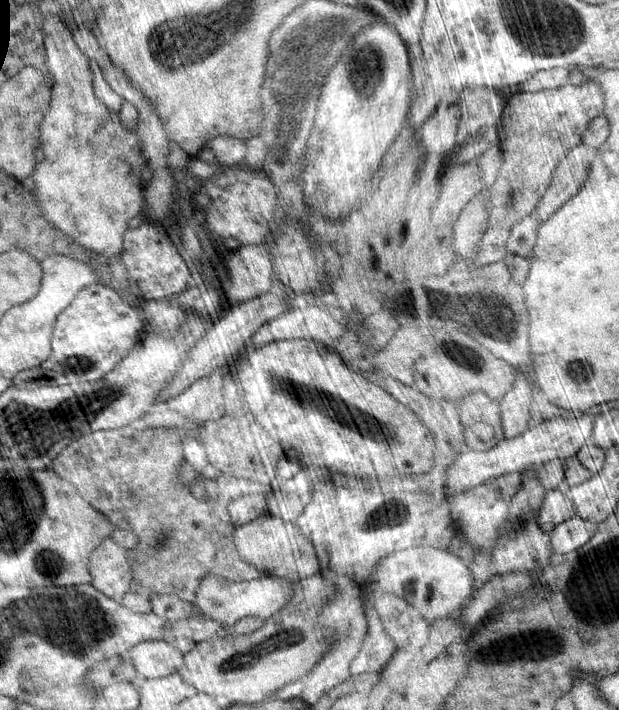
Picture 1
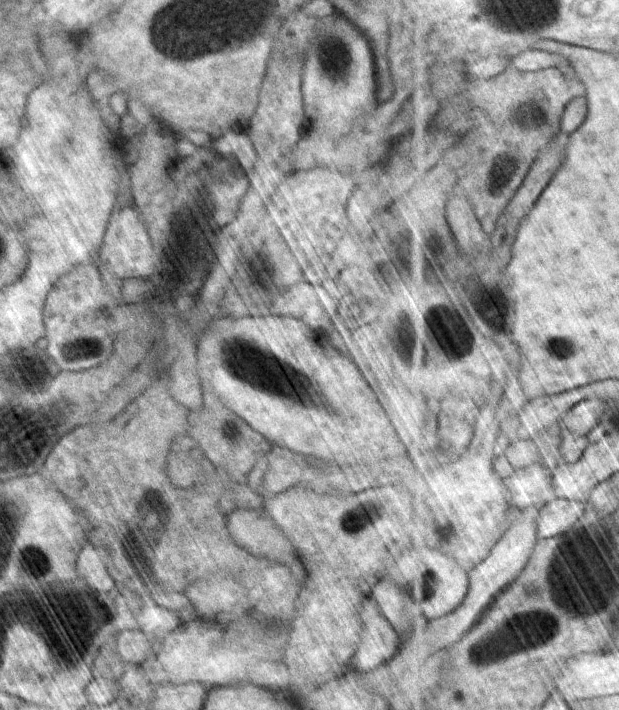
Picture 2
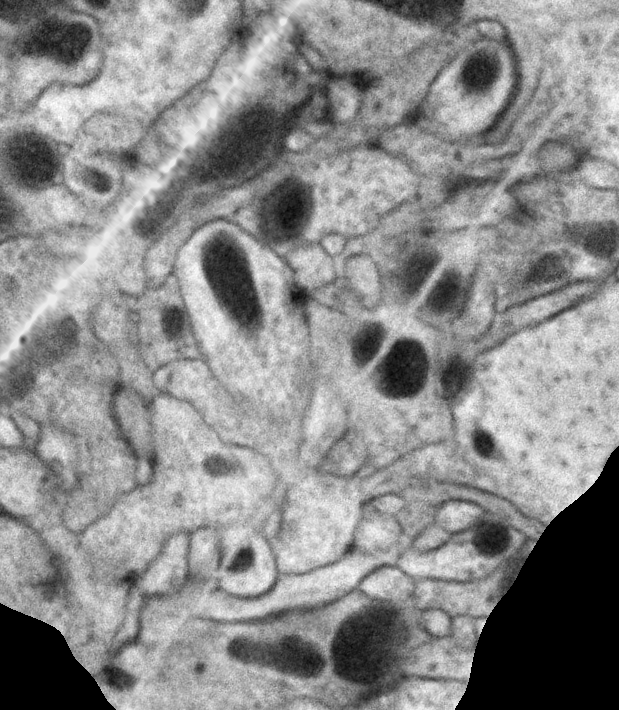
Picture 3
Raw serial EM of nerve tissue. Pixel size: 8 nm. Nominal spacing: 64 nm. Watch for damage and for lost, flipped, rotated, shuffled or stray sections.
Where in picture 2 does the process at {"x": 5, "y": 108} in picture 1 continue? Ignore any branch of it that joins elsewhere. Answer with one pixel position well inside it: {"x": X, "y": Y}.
{"x": 1, "y": 103}

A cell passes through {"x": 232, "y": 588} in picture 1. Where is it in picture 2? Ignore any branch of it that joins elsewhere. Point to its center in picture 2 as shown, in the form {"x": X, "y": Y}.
{"x": 218, "y": 593}

